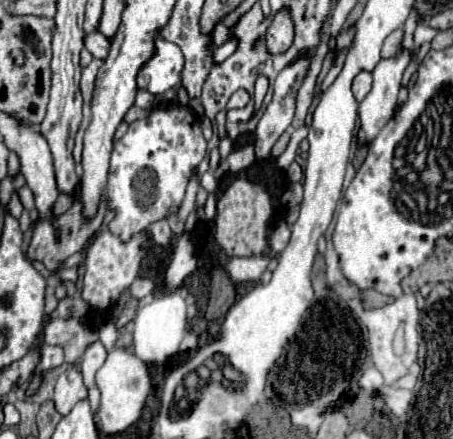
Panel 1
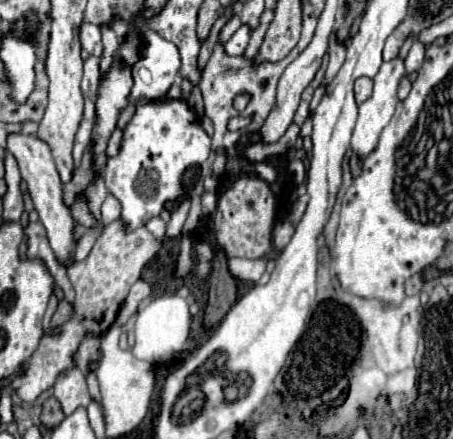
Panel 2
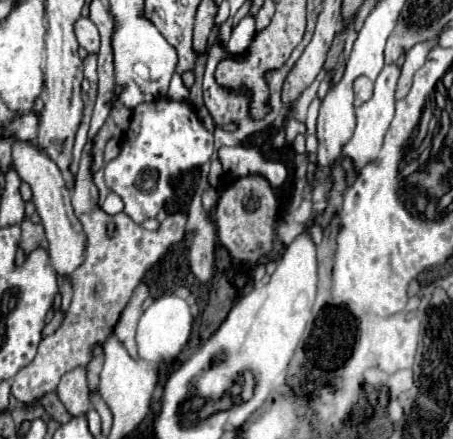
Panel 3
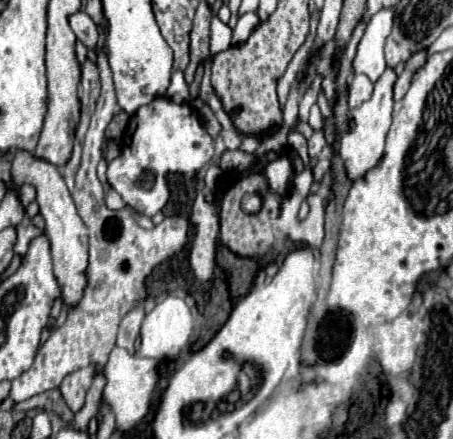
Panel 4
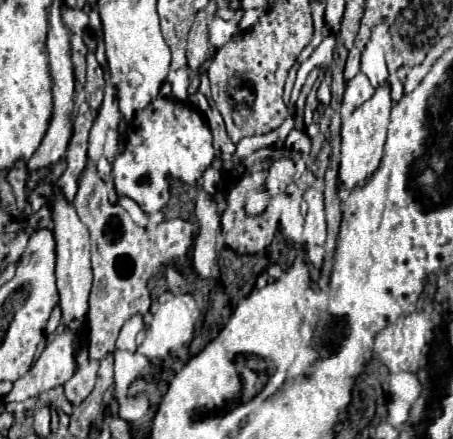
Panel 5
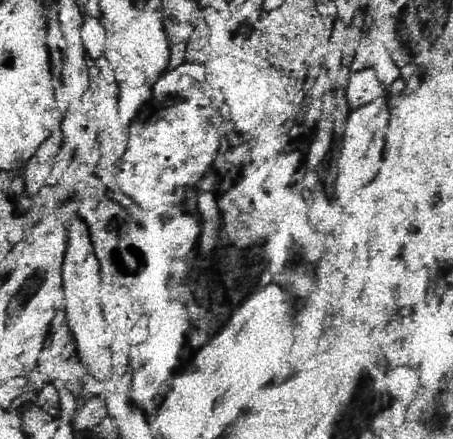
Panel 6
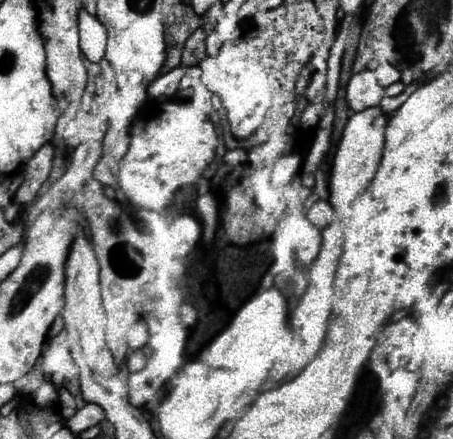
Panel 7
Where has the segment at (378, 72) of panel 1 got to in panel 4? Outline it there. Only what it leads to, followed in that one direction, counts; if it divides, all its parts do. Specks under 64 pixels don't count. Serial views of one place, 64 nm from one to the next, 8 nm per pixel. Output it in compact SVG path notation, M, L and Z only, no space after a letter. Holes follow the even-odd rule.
M386 68L386 72L374 84L372 98L348 114L352 128L342 130L338 150L340 150L340 158L344 158L344 168L346 168L346 176L350 182L362 178L368 170L372 170L384 154L384 138L386 138L390 122L392 122L392 104L394 104L392 86L394 86L394 80L396 80L396 72L392 68Z

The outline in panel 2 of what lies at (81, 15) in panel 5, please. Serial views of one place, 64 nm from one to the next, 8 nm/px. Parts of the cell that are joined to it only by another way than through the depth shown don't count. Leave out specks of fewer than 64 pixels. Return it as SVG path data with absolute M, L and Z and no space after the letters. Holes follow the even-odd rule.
M82 22L80 26L80 44L86 52L100 56L102 52L102 42L100 42L100 28L90 22Z

